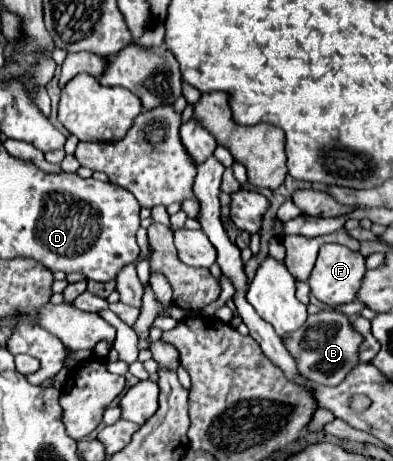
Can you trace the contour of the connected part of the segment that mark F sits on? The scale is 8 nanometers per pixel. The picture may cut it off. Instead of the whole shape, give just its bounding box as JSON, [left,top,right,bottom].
[308,244,366,306]

